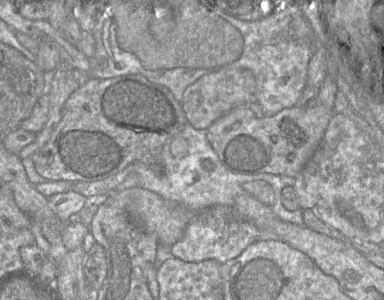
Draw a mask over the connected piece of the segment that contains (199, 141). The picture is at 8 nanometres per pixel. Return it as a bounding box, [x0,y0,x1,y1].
[34,124,304,226]

